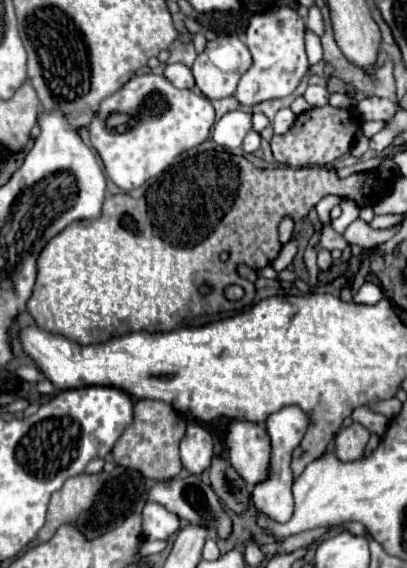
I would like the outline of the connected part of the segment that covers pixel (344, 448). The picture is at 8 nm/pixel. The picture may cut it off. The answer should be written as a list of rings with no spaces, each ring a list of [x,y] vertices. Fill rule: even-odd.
[[[353,423],[349,427],[343,427],[337,433],[335,441],[335,453],[341,461],[355,461],[363,457],[365,445],[369,441],[369,431],[361,423]]]

